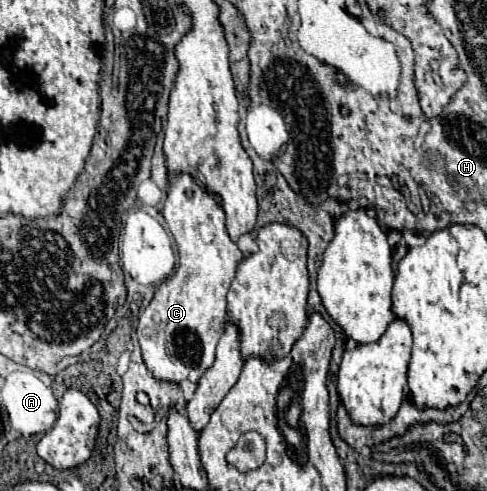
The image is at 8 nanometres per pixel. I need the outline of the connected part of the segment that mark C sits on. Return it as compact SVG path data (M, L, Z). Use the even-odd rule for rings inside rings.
M188 174L172 176L168 180L168 198L166 198L166 206L162 214L178 246L178 256L180 256L178 268L164 284L160 284L148 308L140 314L136 334L142 348L144 364L156 380L170 382L170 384L180 384L182 380L190 380L192 384L198 384L202 374L212 366L218 340L224 334L226 294L228 294L230 282L234 280L236 268L242 260L242 252L228 236L228 230L224 226L224 212L218 206L216 198L204 192L202 188L198 188Z

